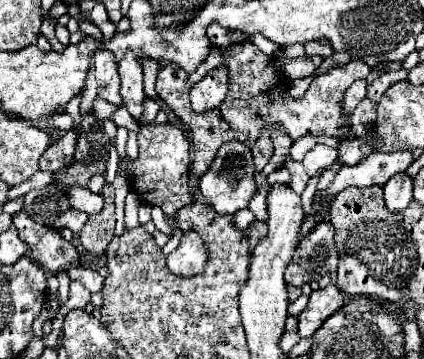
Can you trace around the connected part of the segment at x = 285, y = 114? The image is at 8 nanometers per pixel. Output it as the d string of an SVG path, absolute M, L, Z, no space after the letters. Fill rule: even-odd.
M246 41L241 45L234 44L226 56L220 54L218 48L210 50L202 66L198 66L196 74L186 74L180 66L164 66L156 78L156 92L158 96L172 108L172 112L182 118L182 122L192 130L192 144L194 144L194 162L190 174L190 188L192 192L198 188L200 176L208 170L210 162L216 156L216 150L228 140L240 140L252 148L254 140L260 134L260 128L266 124L282 124L292 140L300 136L340 136L348 138L350 120L342 120L342 104L344 92L356 80L366 78L370 66L362 60L352 60L344 66L334 66L326 74L316 76L312 86L306 90L304 98L294 100L286 94L288 84L282 70L276 68L274 58L264 56L252 42ZM214 66L228 66L230 76L230 90L224 102L206 112L194 112L188 100L188 90L192 84L198 83Z

